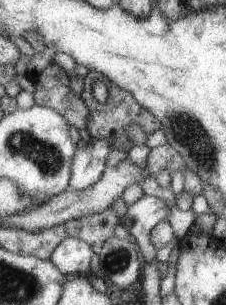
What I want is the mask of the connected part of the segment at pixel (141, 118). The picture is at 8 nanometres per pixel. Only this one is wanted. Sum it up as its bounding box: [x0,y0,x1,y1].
[80,71,163,152]

